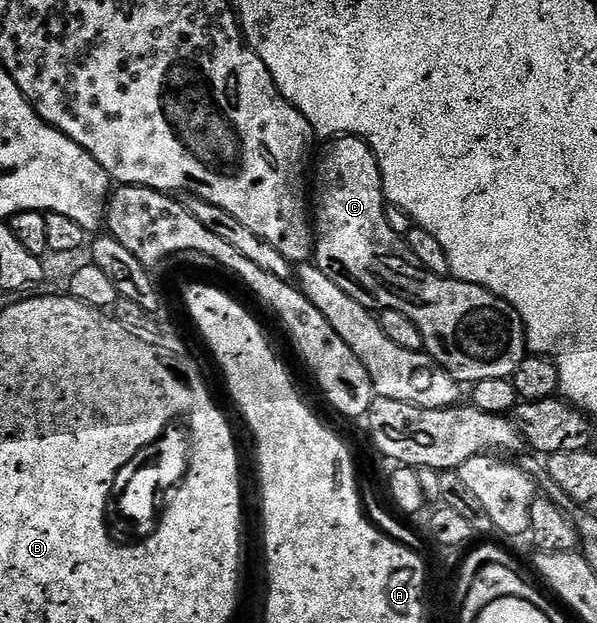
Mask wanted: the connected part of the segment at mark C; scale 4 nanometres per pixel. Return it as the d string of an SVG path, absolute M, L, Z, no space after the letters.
M338 137L325 145L328 146L320 162L318 157L314 165L314 264L330 275L350 299L358 299L362 307L373 311L402 311L402 315L422 331L428 356L456 381L475 383L482 379L511 378L526 355L524 324L516 308L474 283L458 281L451 275L439 277L426 271L426 267L410 255L407 240L390 231L390 223L386 223L384 184L371 147L361 137Z

